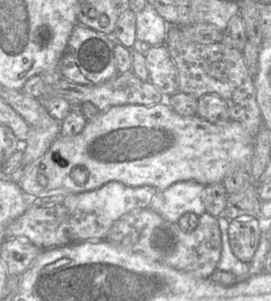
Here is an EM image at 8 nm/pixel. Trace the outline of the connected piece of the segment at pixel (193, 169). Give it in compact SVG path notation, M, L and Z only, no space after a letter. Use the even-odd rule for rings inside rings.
M160 102L151 106L145 106L141 104L116 105L110 107L106 111L99 111L99 114L96 116L96 118L86 122L85 127L79 134L74 136L58 136L46 154L30 171L27 172L27 174L18 184L22 191L30 198L38 197L38 195L41 193L46 193L48 196L52 196L60 193L82 193L92 191L111 181L117 181L129 187L149 185L154 187L157 191L165 190L176 182L189 180L195 181L204 186L208 186L214 183L222 182L232 168L249 168L253 156L253 151L254 138L249 135L249 133L238 121L230 119L226 122L215 124L201 118L197 114L194 116L184 117L176 113L167 104L167 102ZM40 174L45 175L48 179L47 186L45 188L38 182L38 176Z

